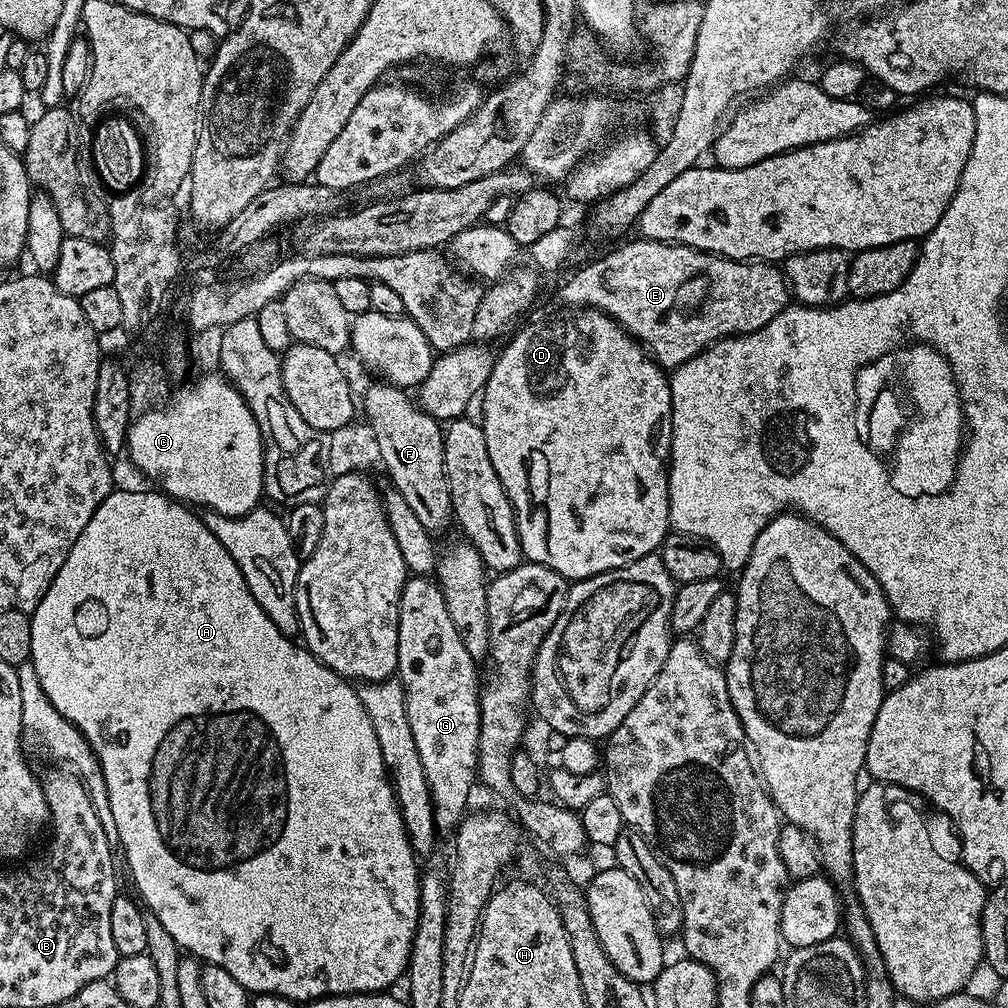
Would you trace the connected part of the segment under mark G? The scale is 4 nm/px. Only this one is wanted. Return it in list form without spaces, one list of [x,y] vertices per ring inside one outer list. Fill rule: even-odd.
[[[409,575],[402,586],[400,617],[398,618],[398,666],[396,671],[406,694],[406,718],[410,718],[410,730],[414,733],[414,746],[418,746],[418,758],[422,758],[422,770],[426,770],[426,782],[430,786],[432,805],[436,815],[437,833],[455,833],[461,820],[469,811],[468,799],[472,787],[478,784],[480,763],[480,694],[482,680],[476,677],[477,661],[472,660],[463,646],[462,638],[454,628],[447,613],[446,598],[439,585],[429,576]]]

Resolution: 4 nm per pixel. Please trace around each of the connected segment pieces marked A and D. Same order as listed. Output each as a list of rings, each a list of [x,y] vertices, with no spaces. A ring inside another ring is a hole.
[[[114,490],[100,503],[98,510],[94,510],[90,522],[86,522],[86,530],[78,534],[78,542],[70,546],[70,554],[66,554],[66,562],[62,562],[58,574],[54,574],[46,594],[30,614],[32,617],[30,662],[54,710],[58,710],[62,718],[66,718],[86,737],[102,766],[102,778],[106,782],[106,794],[110,798],[110,811],[114,814],[115,824],[118,825],[120,848],[122,853],[124,852],[125,862],[128,863],[128,872],[132,875],[137,890],[140,891],[139,899],[143,907],[151,915],[156,916],[158,922],[162,922],[162,926],[166,926],[170,938],[174,938],[174,942],[180,949],[195,956],[201,962],[222,966],[226,974],[242,982],[242,986],[249,994],[278,994],[282,998],[307,1002],[322,996],[357,996],[360,992],[382,992],[391,989],[393,987],[391,984],[399,976],[401,979],[407,973],[408,961],[412,959],[412,943],[416,938],[416,923],[420,917],[421,869],[416,868],[418,853],[408,838],[408,831],[400,813],[400,803],[396,800],[396,792],[392,789],[388,767],[382,762],[382,750],[378,750],[378,738],[374,738],[374,726],[370,722],[370,714],[366,714],[366,706],[362,706],[359,691],[343,676],[324,665],[314,653],[304,647],[303,643],[297,642],[291,636],[283,636],[278,626],[270,622],[266,610],[262,610],[254,594],[250,594],[246,586],[246,578],[242,578],[242,570],[238,570],[234,558],[230,558],[226,547],[218,542],[218,538],[206,528],[201,517],[189,505],[175,501],[159,490],[151,491]]]
[[[577,308],[567,313],[569,316],[560,316],[557,320],[548,320],[545,324],[528,324],[504,349],[499,349],[496,357],[496,365],[492,368],[490,378],[486,382],[482,393],[484,400],[484,420],[482,427],[486,434],[486,450],[490,450],[490,462],[494,462],[494,470],[506,490],[508,500],[512,503],[512,511],[516,514],[516,533],[520,539],[521,553],[531,563],[544,564],[550,570],[562,574],[569,582],[585,580],[591,576],[597,576],[603,572],[609,572],[615,568],[625,568],[630,562],[634,562],[643,556],[651,556],[664,543],[665,536],[670,532],[670,521],[668,519],[668,473],[670,464],[670,453],[672,450],[672,385],[665,369],[661,368],[651,356],[644,350],[644,345],[640,344],[625,328],[620,327],[615,320],[609,318],[606,313],[600,312],[596,308]]]

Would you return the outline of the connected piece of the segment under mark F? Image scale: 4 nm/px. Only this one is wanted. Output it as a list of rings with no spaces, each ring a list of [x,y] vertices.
[[[375,382],[364,392],[364,412],[378,438],[379,463],[388,471],[391,487],[406,498],[425,529],[436,534],[453,519],[450,486],[444,469],[444,433],[441,421],[420,409],[407,391],[387,382]]]

